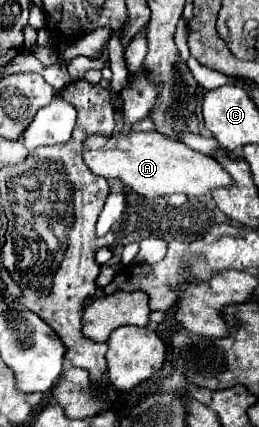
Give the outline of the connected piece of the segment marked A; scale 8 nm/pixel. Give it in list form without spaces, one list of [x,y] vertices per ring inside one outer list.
[[[155,131],[129,133],[129,135],[115,133],[111,137],[93,135],[85,141],[83,159],[95,175],[101,175],[105,179],[119,177],[125,183],[125,187],[129,187],[133,193],[149,199],[173,195],[173,193],[195,197],[195,195],[211,193],[213,189],[233,185],[233,177],[221,167],[217,159],[193,151],[185,143],[163,137]]]

